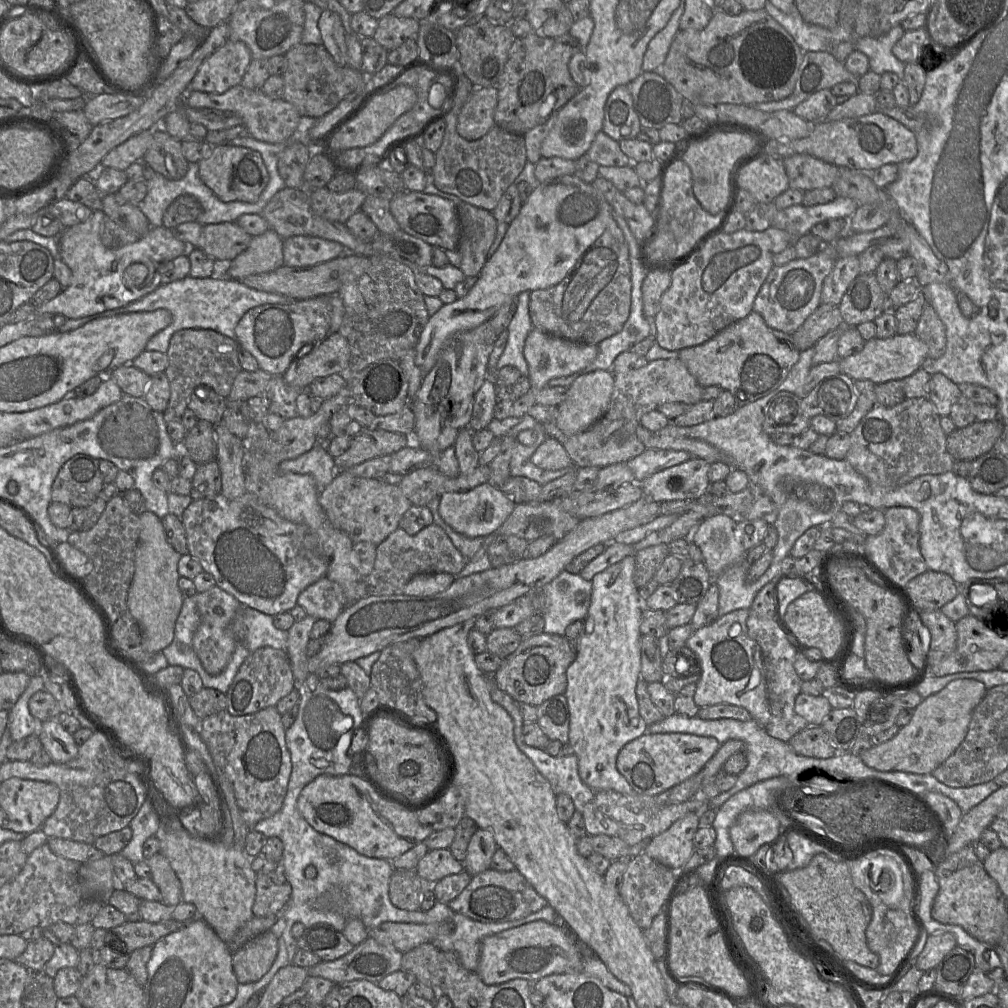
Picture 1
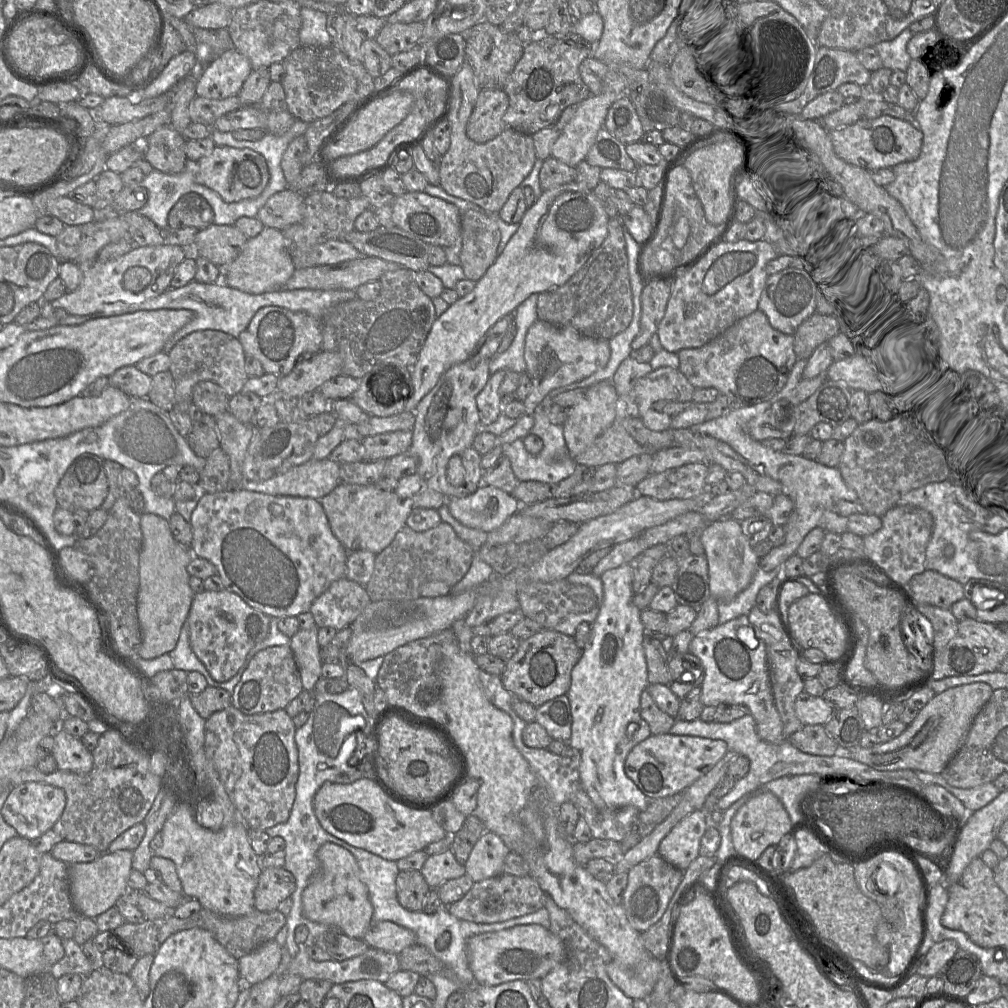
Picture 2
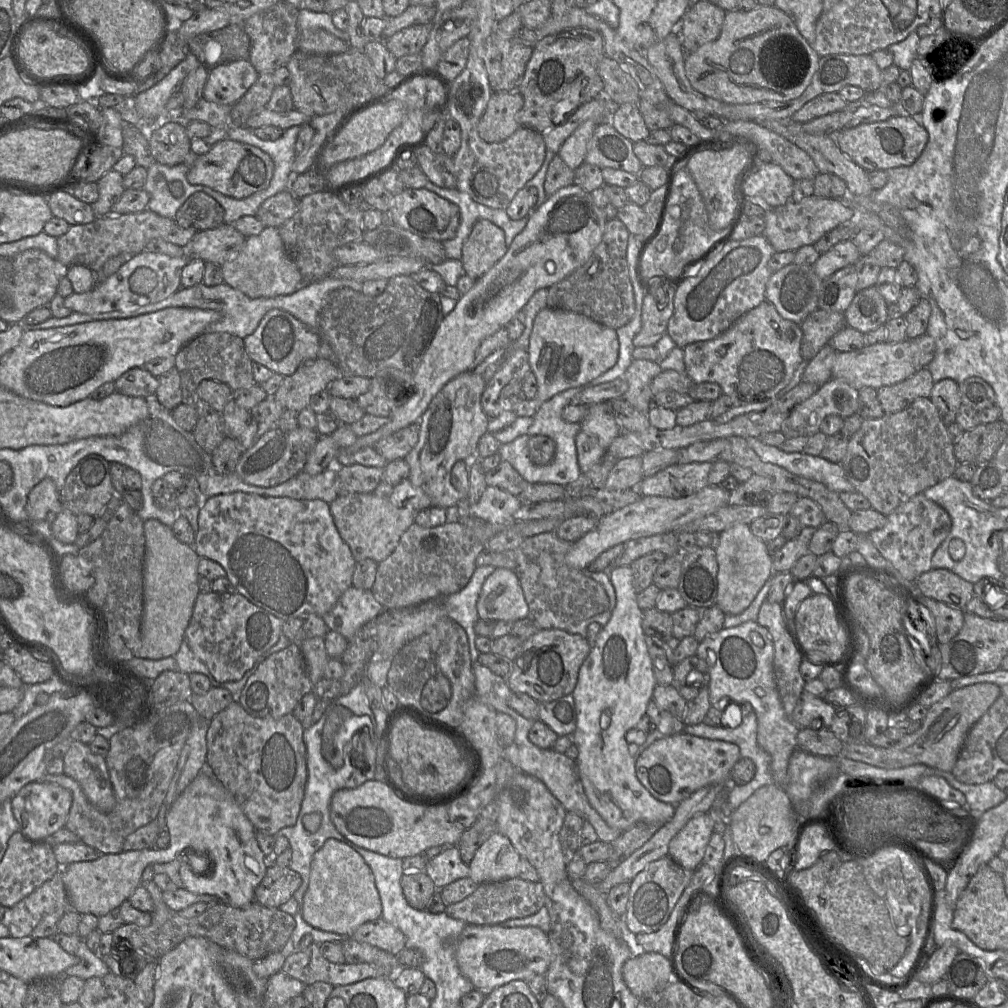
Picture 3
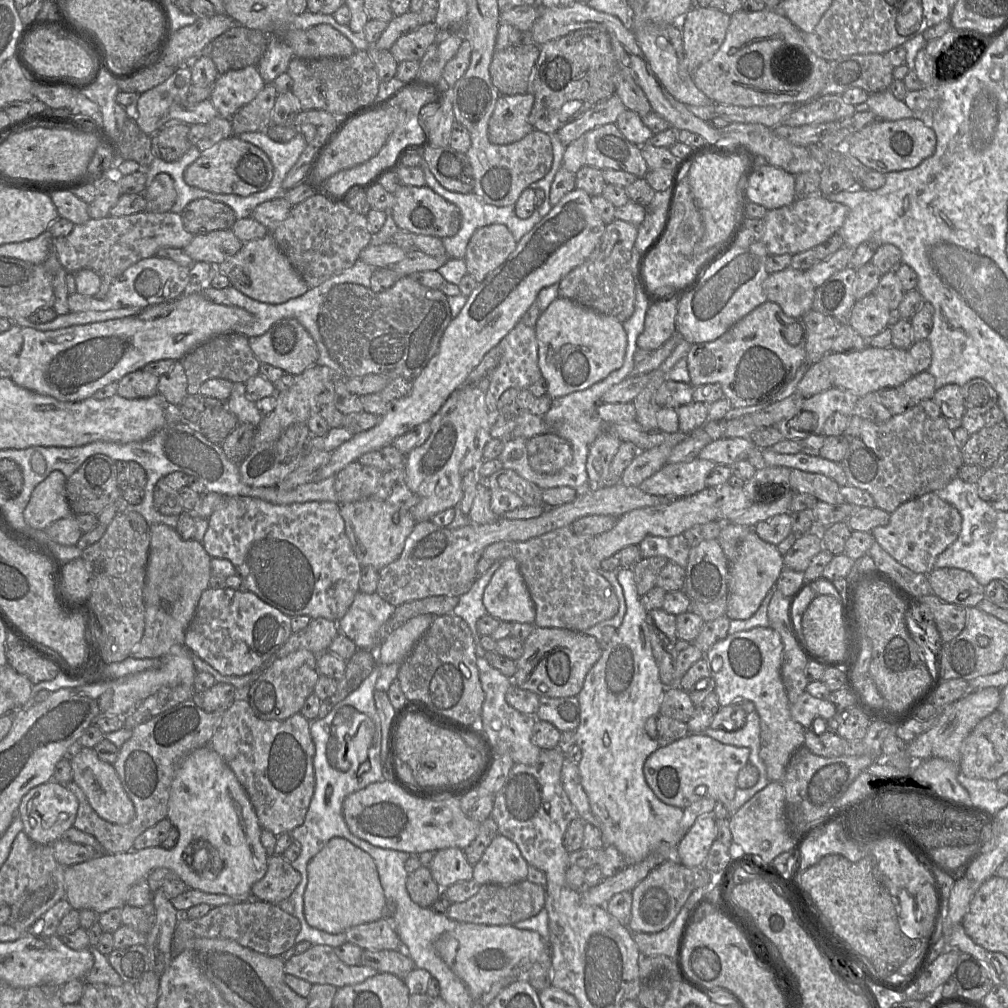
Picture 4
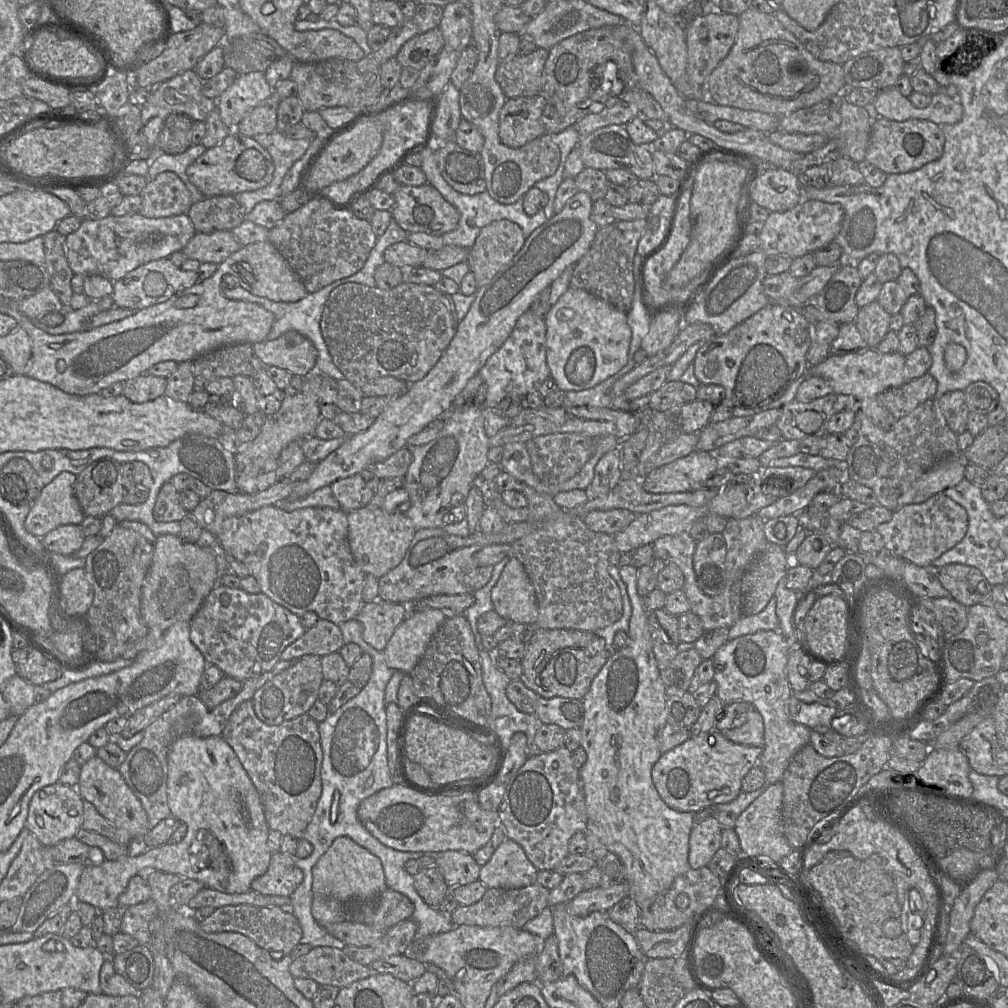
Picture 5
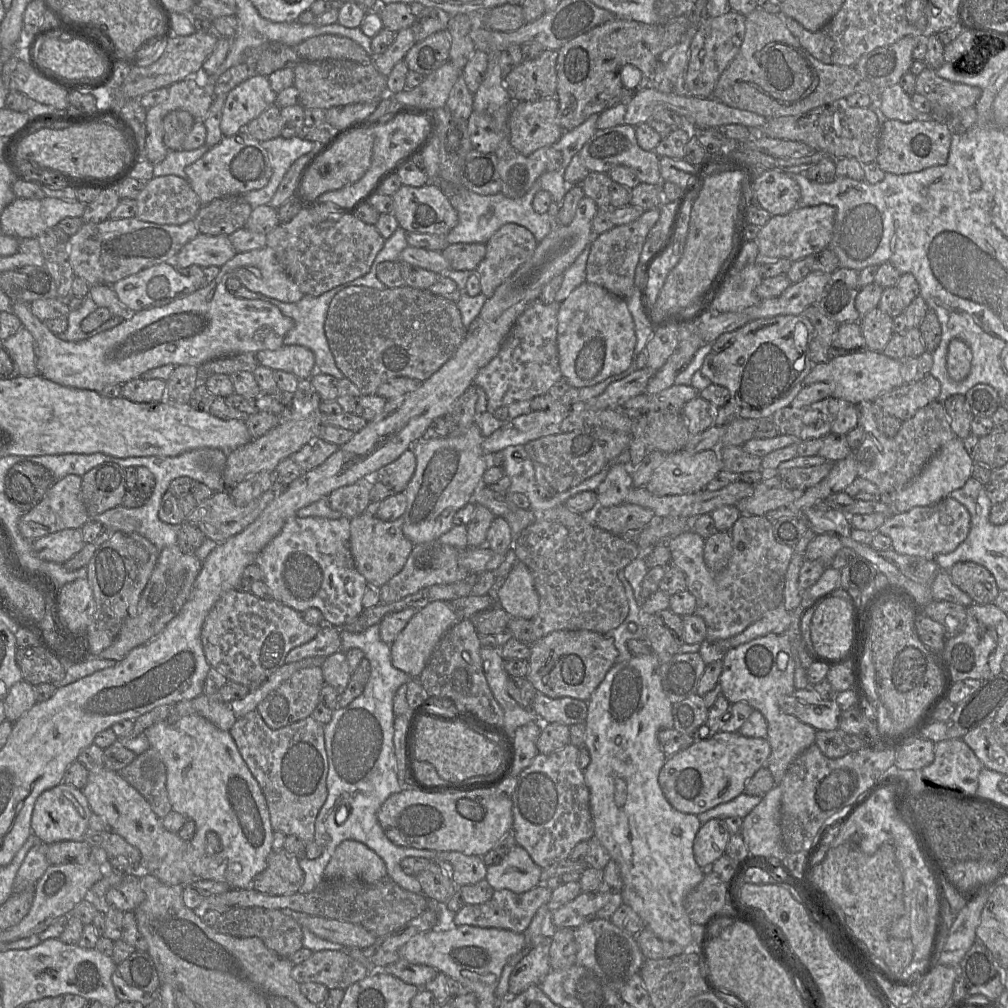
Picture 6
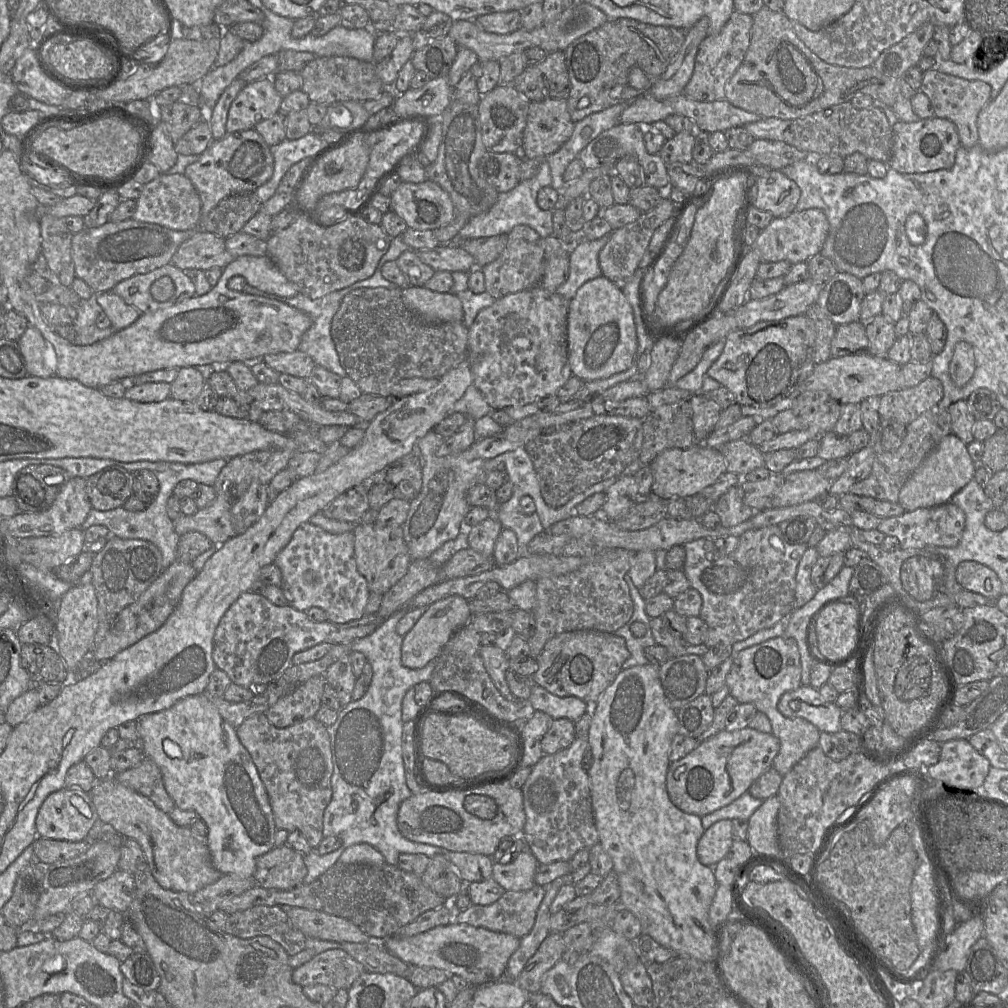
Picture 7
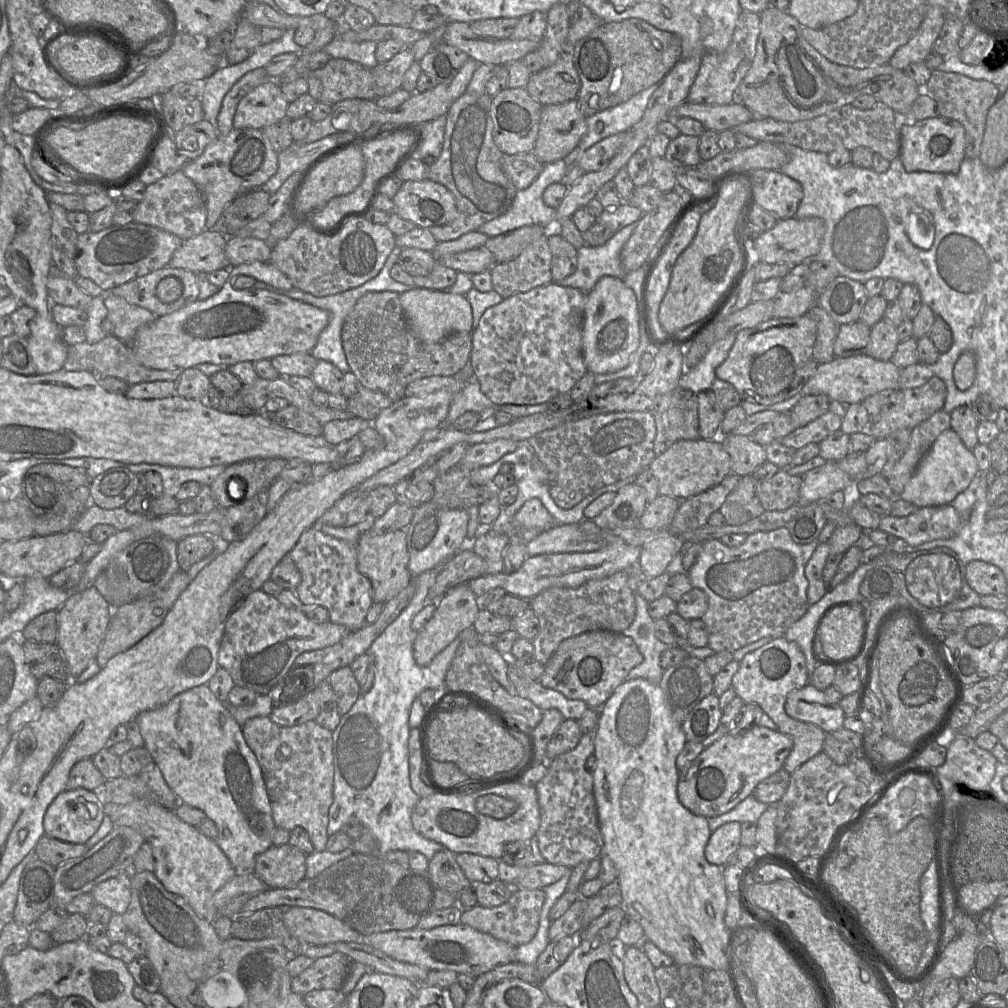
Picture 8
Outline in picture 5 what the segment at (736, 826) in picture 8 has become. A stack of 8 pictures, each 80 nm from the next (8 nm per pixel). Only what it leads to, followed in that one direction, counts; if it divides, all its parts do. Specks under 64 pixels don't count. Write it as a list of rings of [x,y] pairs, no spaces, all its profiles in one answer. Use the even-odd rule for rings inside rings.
[[[707,816],[694,825],[689,837],[688,862],[692,869],[706,867],[721,848],[724,826],[713,816]]]

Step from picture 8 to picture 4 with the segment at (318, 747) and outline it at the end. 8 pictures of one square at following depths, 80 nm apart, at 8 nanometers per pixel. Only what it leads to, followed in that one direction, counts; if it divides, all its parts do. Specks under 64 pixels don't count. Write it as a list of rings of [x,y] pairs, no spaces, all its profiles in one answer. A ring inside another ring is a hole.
[[[234,699],[227,706],[220,724],[209,741],[209,747],[223,759],[245,789],[262,829],[269,830],[275,836],[290,833],[304,823],[314,794],[315,745],[310,734],[310,725],[311,721],[300,713],[286,720],[262,720],[255,716],[247,700]]]

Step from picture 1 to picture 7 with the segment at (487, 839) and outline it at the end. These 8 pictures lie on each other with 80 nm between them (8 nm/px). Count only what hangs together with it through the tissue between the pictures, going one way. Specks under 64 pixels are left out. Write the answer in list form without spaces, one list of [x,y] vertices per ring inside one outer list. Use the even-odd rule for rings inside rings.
[[[527,843],[525,851],[509,864],[493,863],[492,879],[505,891],[527,891],[535,886],[535,873],[539,863]]]

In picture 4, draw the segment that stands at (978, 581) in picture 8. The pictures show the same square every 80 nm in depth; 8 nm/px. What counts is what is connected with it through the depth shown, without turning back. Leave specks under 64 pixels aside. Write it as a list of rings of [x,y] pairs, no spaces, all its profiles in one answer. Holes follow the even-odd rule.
[[[959,568],[933,569],[928,580],[932,594],[950,604],[976,607],[985,598],[985,586],[970,572]]]

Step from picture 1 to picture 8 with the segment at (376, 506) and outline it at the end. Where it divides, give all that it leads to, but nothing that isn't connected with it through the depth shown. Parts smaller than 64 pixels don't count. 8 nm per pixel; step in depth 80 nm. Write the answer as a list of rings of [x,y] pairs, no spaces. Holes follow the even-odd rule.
[[[400,529],[385,534],[365,532],[360,535],[356,551],[358,571],[369,579],[373,589],[373,601],[385,604],[411,583],[405,530]]]

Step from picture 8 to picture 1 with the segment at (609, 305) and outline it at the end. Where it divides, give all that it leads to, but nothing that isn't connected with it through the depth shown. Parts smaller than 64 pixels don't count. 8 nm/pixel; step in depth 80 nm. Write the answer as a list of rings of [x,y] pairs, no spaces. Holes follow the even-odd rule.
[[[533,327],[524,345],[524,357],[529,368],[531,388],[524,396],[515,399],[511,417],[524,417],[528,414],[529,409],[536,404],[536,394],[546,387],[551,379],[570,376],[583,370],[596,359],[598,352],[597,345],[573,342],[549,335]]]

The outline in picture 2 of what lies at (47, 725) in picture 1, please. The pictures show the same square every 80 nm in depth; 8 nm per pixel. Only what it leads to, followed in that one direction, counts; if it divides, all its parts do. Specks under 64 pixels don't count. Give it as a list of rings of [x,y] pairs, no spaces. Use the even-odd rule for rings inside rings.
[[[58,727],[53,731],[54,744],[51,755],[59,770],[77,774],[88,774],[93,768],[92,752],[88,751],[81,740]]]

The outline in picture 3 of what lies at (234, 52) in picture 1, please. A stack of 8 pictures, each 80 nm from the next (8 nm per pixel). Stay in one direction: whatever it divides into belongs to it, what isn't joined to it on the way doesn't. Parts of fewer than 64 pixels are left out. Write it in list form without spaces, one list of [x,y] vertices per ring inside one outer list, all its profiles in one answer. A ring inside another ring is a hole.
[[[237,60],[209,70],[202,96],[221,105],[234,105],[256,82],[259,74],[248,60]]]

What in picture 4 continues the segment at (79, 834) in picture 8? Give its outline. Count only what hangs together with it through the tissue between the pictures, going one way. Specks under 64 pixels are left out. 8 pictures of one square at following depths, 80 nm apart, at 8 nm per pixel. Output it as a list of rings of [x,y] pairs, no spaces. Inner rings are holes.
[[[51,780],[33,787],[23,796],[18,816],[22,820],[23,831],[31,840],[40,844],[53,844],[73,827],[78,806],[78,800],[72,791],[64,784]]]

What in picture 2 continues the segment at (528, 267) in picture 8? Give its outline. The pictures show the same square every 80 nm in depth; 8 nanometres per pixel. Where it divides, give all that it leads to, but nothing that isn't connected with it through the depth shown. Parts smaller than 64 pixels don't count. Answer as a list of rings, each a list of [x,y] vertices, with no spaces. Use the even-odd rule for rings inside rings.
[[[468,210],[461,216],[461,267],[465,278],[477,282],[498,257],[501,233],[486,212]]]

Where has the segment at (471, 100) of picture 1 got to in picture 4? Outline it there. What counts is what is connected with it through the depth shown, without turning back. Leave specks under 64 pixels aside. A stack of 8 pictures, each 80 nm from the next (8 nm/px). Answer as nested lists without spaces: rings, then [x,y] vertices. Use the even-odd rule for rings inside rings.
[[[531,93],[500,95],[488,122],[488,139],[492,144],[517,142],[534,130],[529,115],[534,103]]]

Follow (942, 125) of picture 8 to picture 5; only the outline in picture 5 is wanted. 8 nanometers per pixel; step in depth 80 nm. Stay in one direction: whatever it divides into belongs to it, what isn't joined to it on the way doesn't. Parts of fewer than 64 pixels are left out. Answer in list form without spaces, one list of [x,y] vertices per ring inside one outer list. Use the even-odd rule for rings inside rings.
[[[879,118],[872,121],[865,161],[886,174],[907,173],[939,159],[944,143],[942,128],[931,121],[909,119],[898,122]]]

